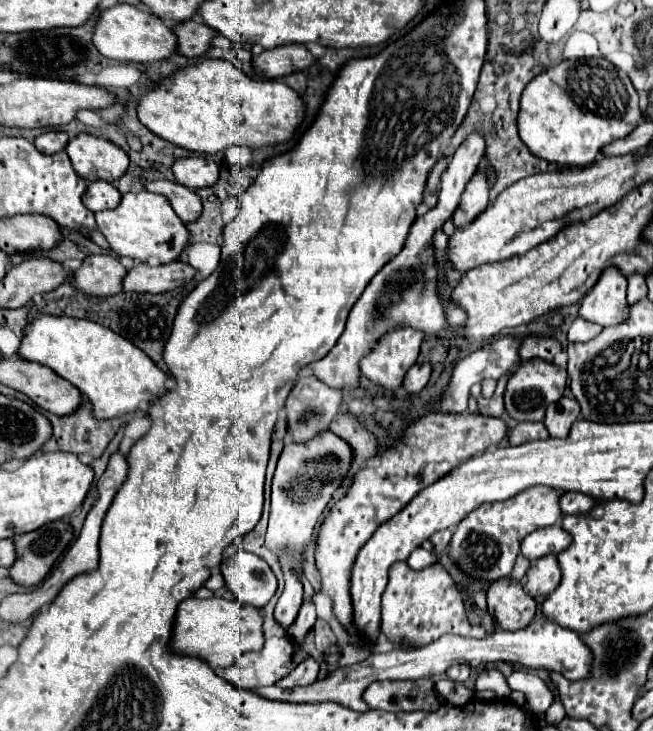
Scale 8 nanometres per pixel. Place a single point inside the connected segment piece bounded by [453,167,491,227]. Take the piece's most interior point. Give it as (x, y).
(475, 198)

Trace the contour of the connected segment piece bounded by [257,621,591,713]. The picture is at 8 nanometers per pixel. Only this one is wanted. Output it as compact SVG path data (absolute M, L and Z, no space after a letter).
M553 621L543 623L529 623L527 627L519 631L493 631L485 639L467 639L457 635L445 635L443 639L437 639L431 645L425 647L399 647L389 653L371 653L365 661L339 667L323 681L315 681L307 687L295 687L295 689L281 689L277 685L261 687L257 689L259 695L275 699L275 701L291 701L291 703L321 703L331 701L339 703L353 711L367 711L369 707L363 703L363 691L373 681L383 680L413 680L431 678L447 671L449 665L455 663L469 663L471 667L477 667L479 663L497 663L497 661L509 661L519 663L529 669L547 669L547 671L559 671L567 679L583 679L587 675L587 659L591 659L591 651L583 647L583 641L579 635L571 629L565 629Z

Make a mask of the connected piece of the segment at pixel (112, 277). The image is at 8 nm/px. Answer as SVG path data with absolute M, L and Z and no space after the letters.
M99 253L85 257L71 281L89 295L115 295L123 289L123 275L127 275L127 267L117 257Z

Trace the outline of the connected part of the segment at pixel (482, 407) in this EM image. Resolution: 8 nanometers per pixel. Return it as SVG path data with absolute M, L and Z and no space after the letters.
M507 379L497 381L497 389L491 399L479 399L479 413L489 415L489 417L501 417L505 413L503 407L503 393L505 393L505 383Z

